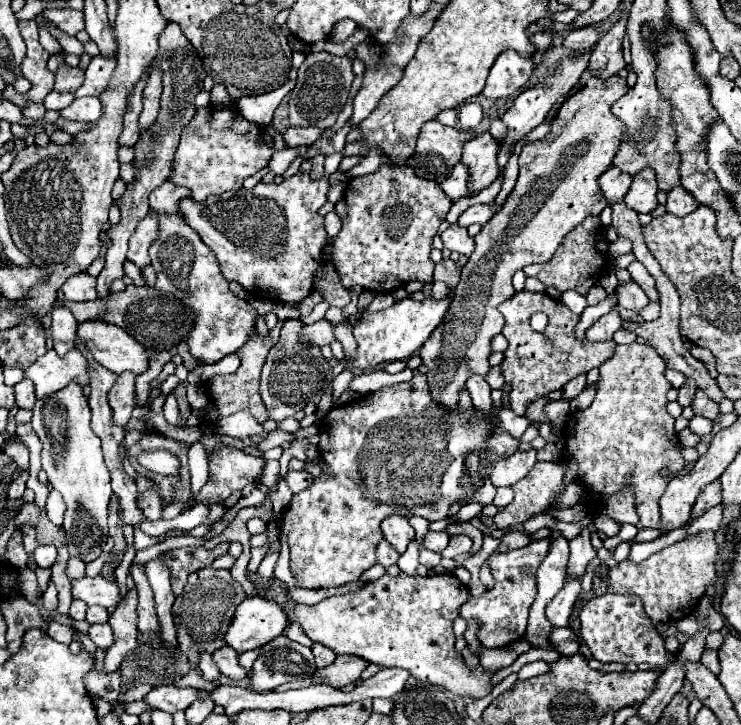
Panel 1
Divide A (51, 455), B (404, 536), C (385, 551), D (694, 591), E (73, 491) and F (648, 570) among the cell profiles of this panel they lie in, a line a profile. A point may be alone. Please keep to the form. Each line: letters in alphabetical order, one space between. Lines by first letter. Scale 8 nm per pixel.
A E
B
C
D F

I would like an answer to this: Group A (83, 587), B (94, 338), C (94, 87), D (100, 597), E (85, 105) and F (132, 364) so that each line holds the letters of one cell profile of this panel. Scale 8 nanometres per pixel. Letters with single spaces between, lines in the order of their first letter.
A D
B F
C
E

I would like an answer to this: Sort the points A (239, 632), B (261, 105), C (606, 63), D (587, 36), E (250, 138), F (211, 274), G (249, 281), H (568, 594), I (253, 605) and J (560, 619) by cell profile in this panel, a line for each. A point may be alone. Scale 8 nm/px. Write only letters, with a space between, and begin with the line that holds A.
A I
B
C
D
E
F
G
H J

